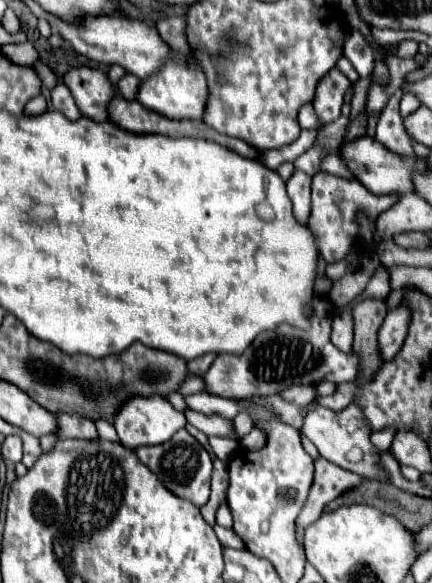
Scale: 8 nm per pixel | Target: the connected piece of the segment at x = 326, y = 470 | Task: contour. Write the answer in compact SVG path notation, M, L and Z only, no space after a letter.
M318 458L316 460L316 474L314 474L314 484L310 488L310 496L296 520L296 540L302 544L304 542L304 530L306 526L314 524L320 514L322 508L332 502L334 498L338 498L340 494L344 494L350 488L356 488L356 484L362 484L366 478L356 476L354 472L348 472L336 464L332 464L330 460Z

